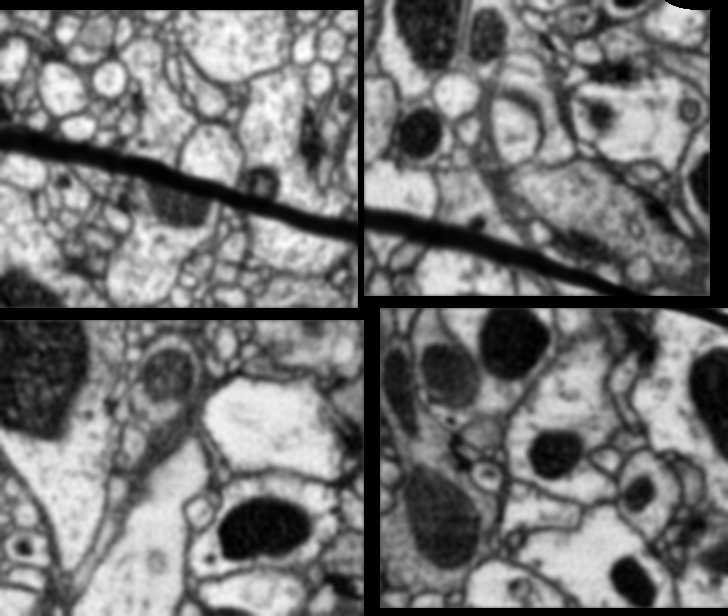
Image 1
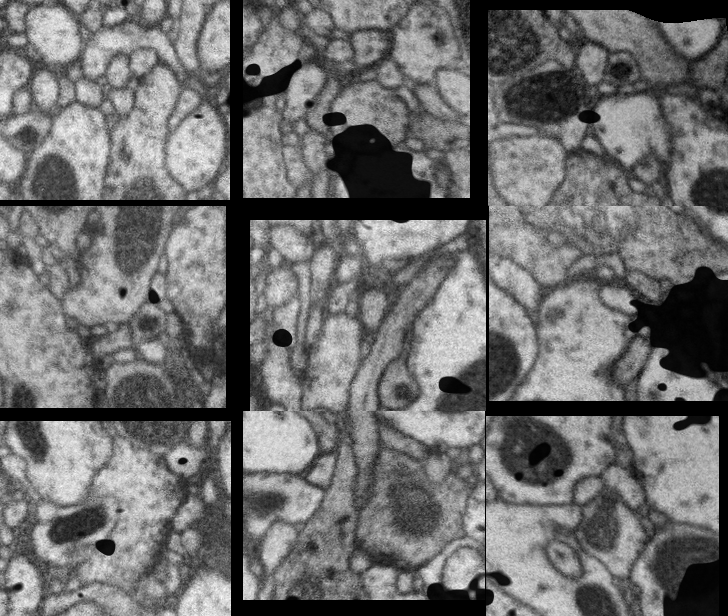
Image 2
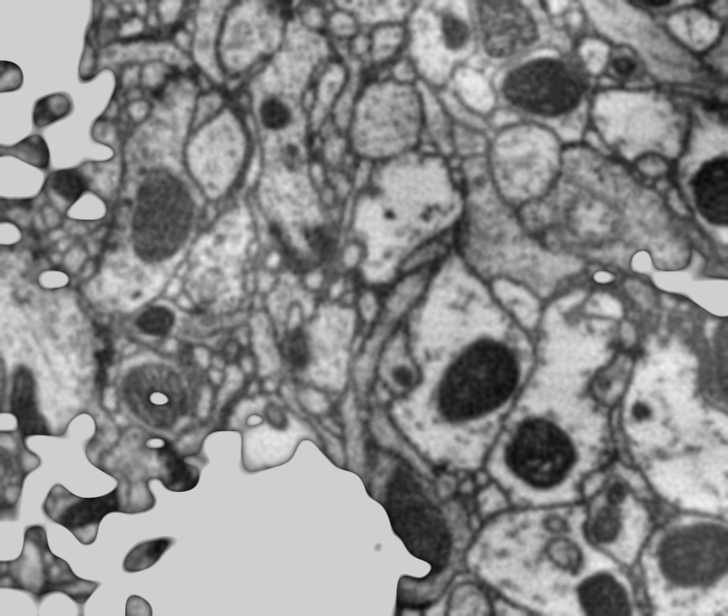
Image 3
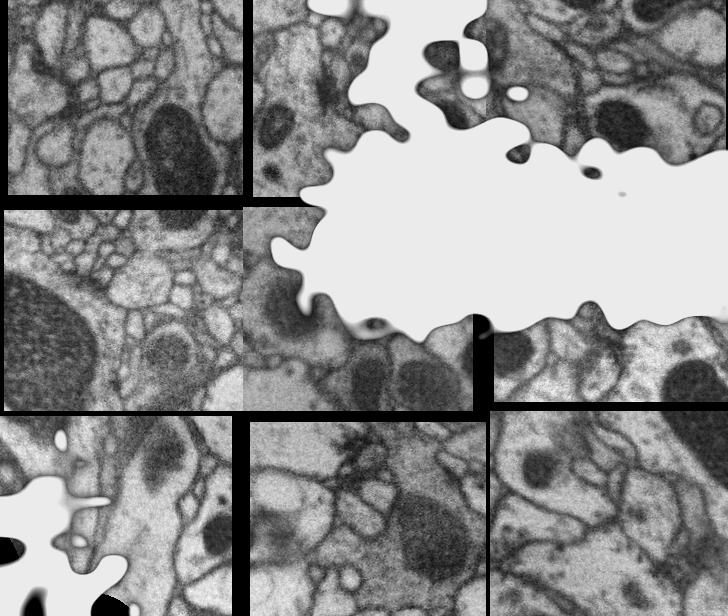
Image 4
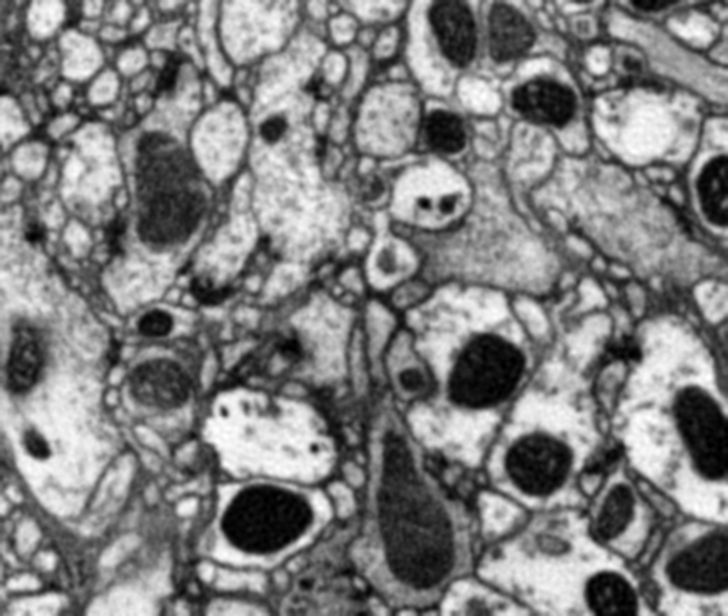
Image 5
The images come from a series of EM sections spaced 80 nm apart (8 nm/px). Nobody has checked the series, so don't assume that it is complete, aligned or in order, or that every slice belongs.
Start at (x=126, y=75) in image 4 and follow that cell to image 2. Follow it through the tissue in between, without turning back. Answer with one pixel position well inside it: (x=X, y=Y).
(x=124, y=38)

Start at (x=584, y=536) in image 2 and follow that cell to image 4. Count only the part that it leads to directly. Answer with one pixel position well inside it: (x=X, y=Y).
(x=649, y=508)

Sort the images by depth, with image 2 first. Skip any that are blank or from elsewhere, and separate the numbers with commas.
2, 3, 5, 1, 4

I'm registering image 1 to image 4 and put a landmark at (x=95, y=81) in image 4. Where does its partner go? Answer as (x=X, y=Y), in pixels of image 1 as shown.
(x=59, y=128)

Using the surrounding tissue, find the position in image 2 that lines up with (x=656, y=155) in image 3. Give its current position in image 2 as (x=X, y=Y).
(x=654, y=163)

